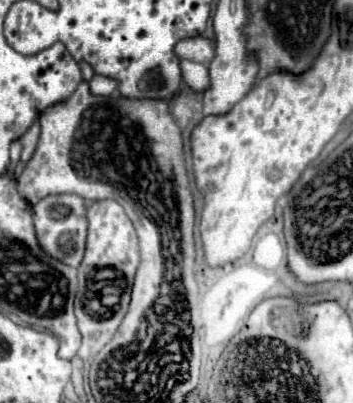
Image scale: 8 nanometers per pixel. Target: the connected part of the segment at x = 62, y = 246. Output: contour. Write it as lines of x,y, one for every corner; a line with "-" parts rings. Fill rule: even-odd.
47,195
33,207
35,231
39,237
41,247
55,259
79,267
83,253
85,253
85,237
87,237
87,207
85,199
79,195

